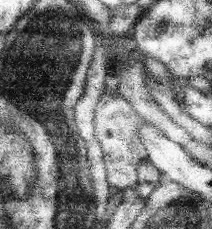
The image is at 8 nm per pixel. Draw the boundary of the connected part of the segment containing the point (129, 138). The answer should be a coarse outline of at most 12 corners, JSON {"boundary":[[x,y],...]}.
{"boundary":[[107,89],[95,111],[109,182],[140,183],[150,154],[139,131],[150,123]]}

